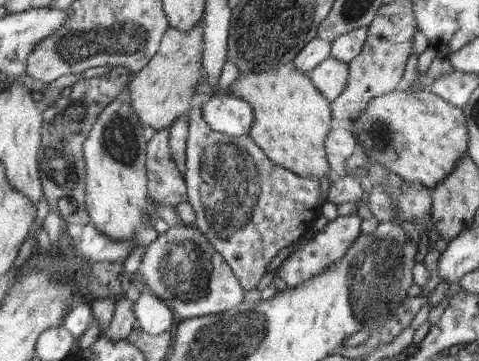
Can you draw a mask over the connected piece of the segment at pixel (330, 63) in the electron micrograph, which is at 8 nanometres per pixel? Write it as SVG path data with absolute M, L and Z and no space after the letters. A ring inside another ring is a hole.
M330 55L320 65L312 69L308 76L316 90L320 91L320 94L331 102L338 98L338 95L341 95L346 88L349 67L347 63Z

